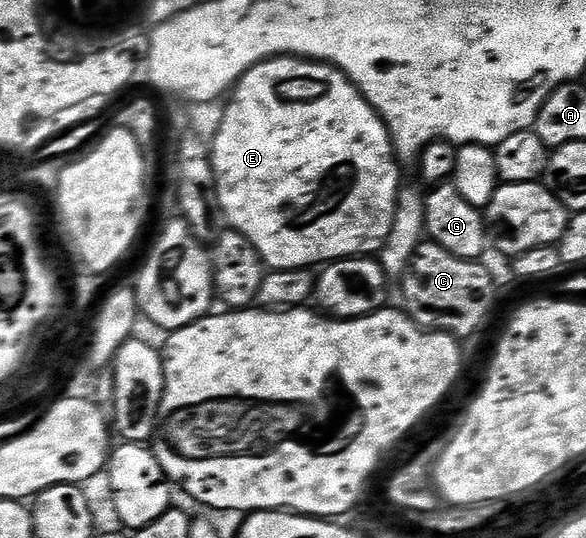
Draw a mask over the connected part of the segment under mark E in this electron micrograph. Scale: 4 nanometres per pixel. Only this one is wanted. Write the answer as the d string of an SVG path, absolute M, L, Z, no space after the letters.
M266 59L264 63L257 64L239 78L239 82L230 92L229 99L232 99L232 103L226 104L220 131L210 144L211 163L218 183L219 211L231 222L228 224L234 230L240 231L255 246L264 264L277 271L302 267L315 269L320 265L333 263L336 259L351 259L355 255L371 257L382 252L393 229L395 210L398 207L401 190L398 167L400 164L397 162L395 149L391 146L391 134L387 132L382 117L368 105L365 96L347 78L345 72L329 63L317 63L310 59Z

